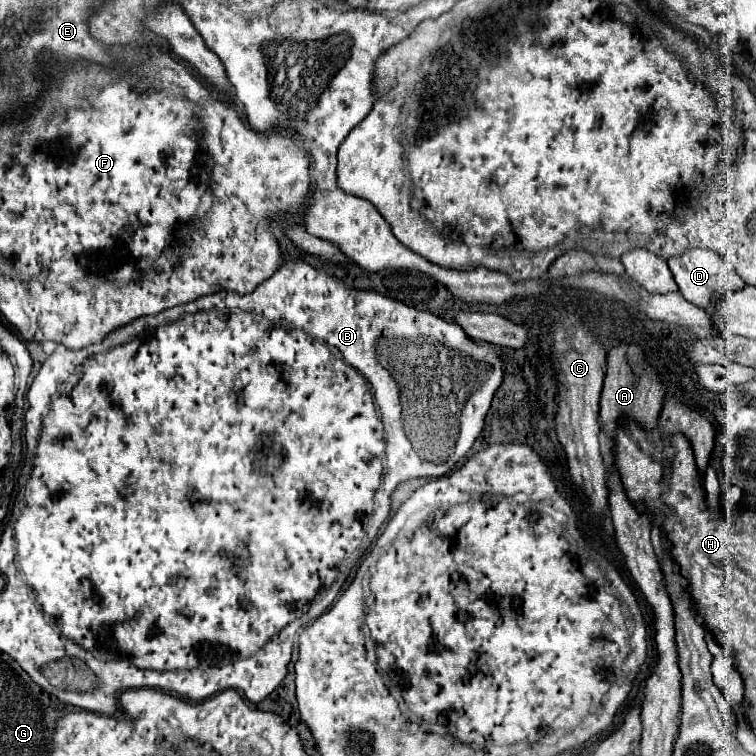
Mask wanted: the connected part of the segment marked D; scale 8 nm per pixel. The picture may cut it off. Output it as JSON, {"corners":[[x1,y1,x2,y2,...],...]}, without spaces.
{"corners":[[689,249,685,251,683,255,679,257,673,257,667,261,669,263,669,269,679,285,679,291,681,295,691,301,693,305,713,313,715,309,715,299,723,297,725,293,731,293,731,291,739,291,745,287,743,279,735,273,733,267,729,267,715,251,709,251,709,249]]}

